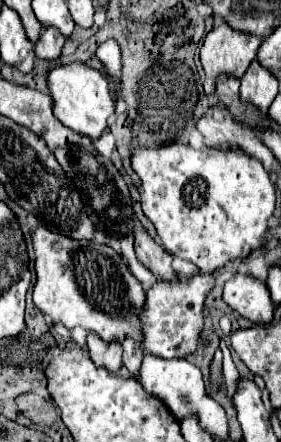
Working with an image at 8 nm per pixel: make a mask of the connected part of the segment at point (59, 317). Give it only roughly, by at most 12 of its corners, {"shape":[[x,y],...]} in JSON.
{"shape":[[32,232],[50,322],[142,340],[144,290],[110,246]]}

